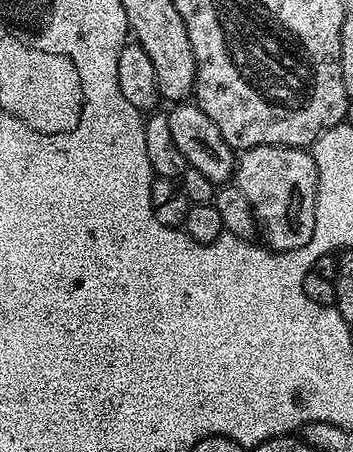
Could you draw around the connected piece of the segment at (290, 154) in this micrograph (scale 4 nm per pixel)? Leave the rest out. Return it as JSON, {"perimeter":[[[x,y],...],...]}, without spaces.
{"perimeter":[[[264,145],[244,150],[235,165],[235,183],[247,195],[270,250],[295,251],[313,237],[317,222],[317,168],[312,152],[296,145]]]}

